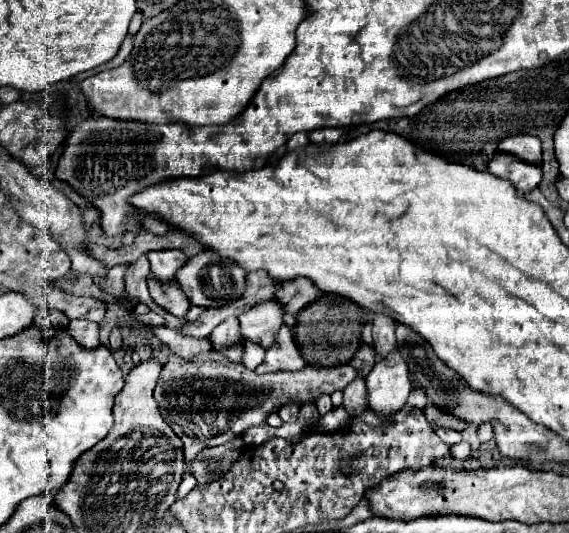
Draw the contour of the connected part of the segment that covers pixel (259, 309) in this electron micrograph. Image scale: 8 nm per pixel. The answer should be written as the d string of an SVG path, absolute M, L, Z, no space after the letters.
M267 300L251 306L239 314L241 338L255 342L263 348L271 346L277 330L283 326L283 310L275 300Z

